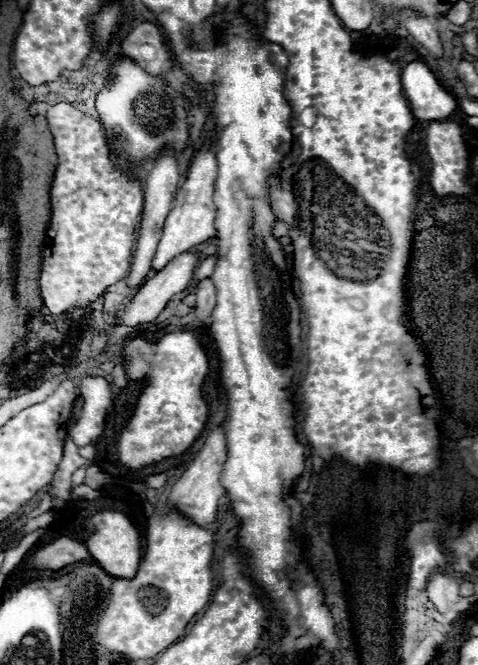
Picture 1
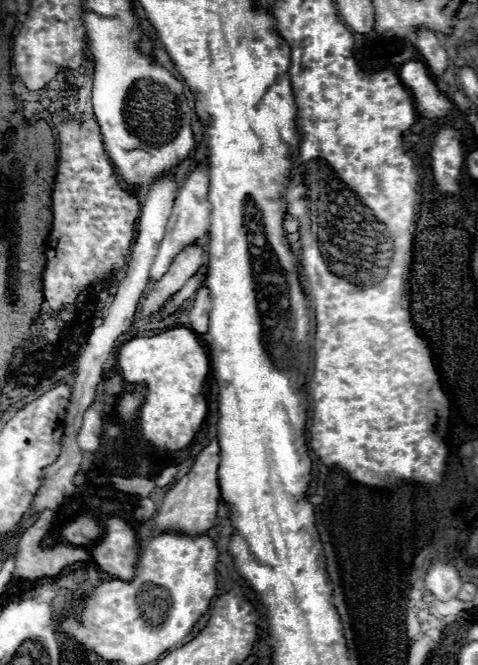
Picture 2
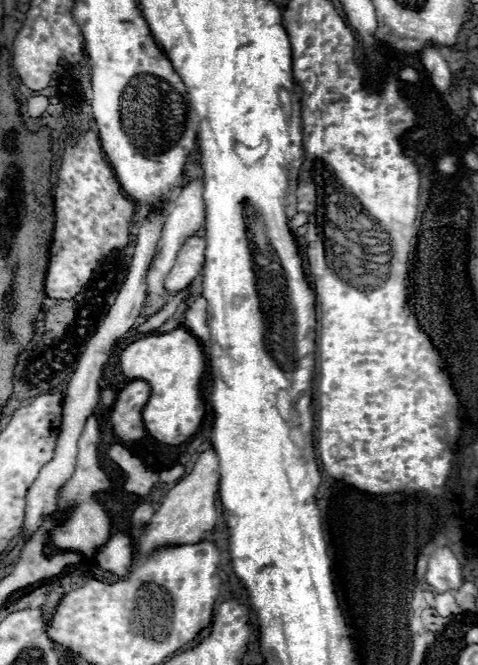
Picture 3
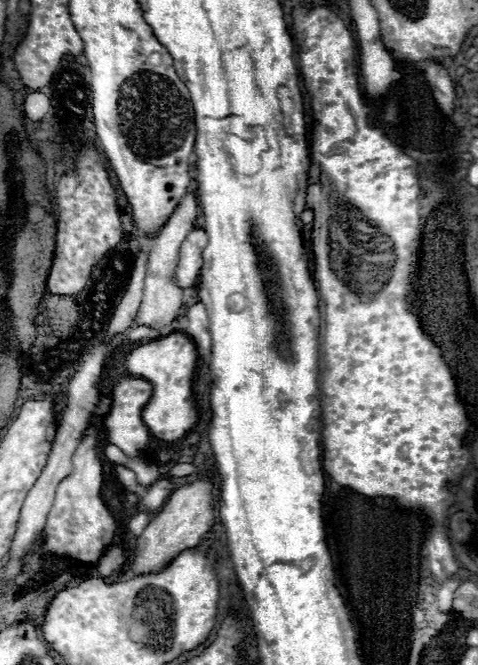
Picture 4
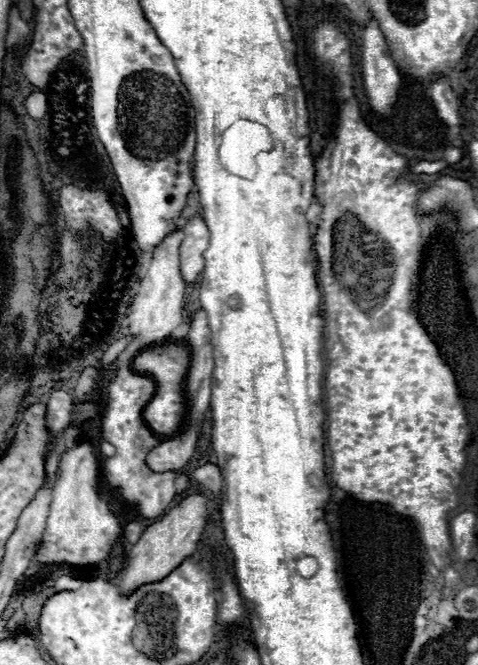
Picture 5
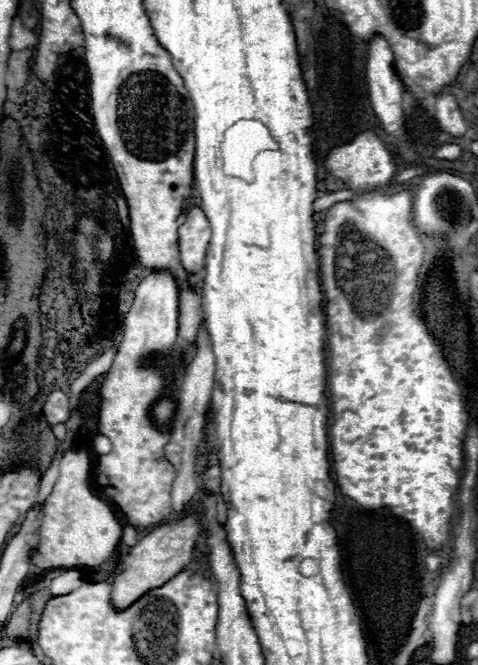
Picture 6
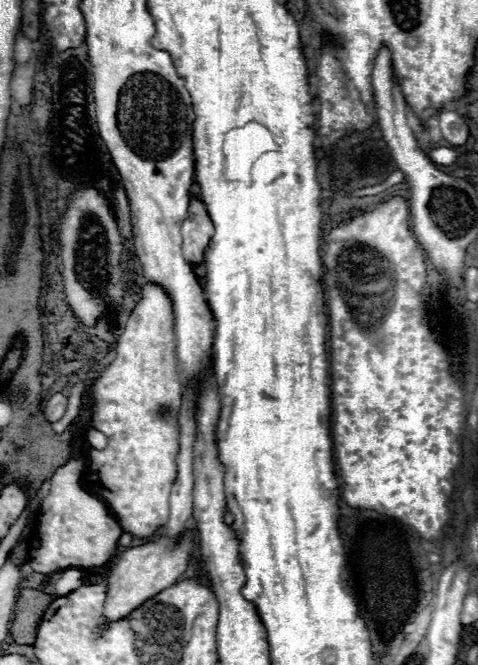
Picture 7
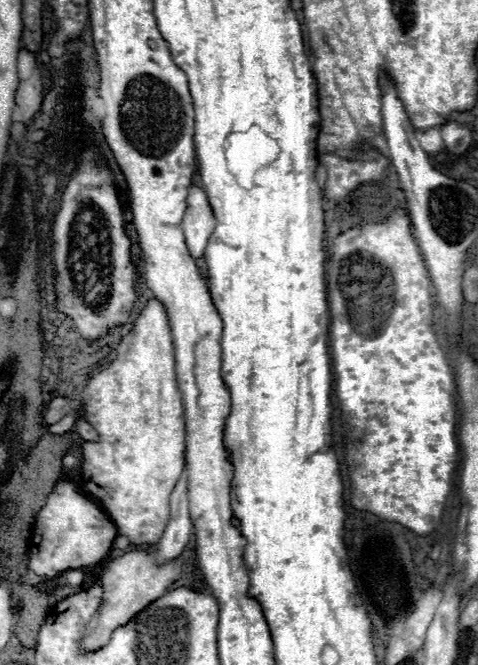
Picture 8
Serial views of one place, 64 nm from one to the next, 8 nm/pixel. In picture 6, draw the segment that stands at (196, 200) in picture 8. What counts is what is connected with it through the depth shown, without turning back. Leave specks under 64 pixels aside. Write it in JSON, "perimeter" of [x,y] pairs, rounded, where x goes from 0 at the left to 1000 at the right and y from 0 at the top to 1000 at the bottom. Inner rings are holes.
{"perimeter":[[[402,310],[389,319],[389,331],[372,346],[377,352],[377,391],[393,412],[410,412],[427,403],[427,385],[439,364],[439,334],[418,310]]]}

